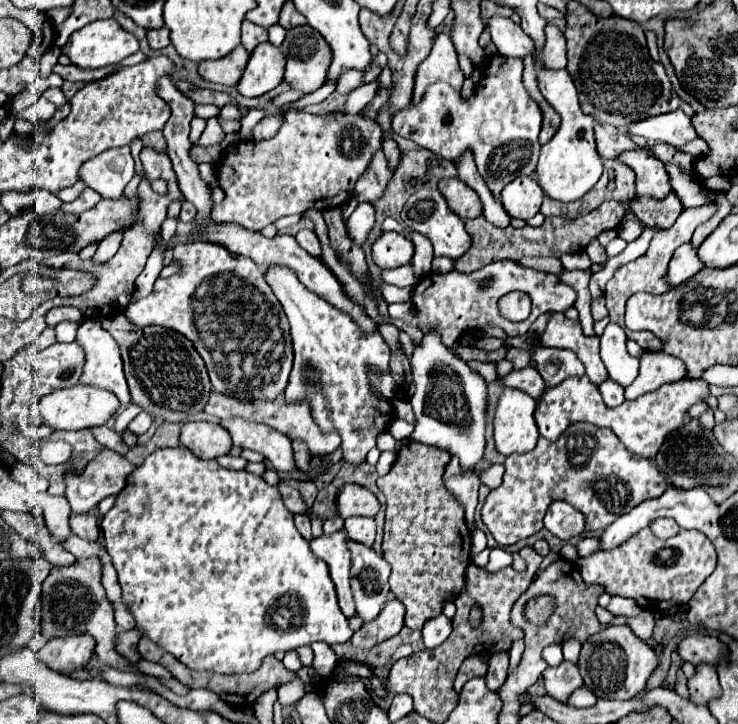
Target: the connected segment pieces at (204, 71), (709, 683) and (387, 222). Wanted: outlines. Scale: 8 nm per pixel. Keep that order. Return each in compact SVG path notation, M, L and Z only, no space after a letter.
M238 45L232 53L216 61L202 61L198 63L198 73L202 79L220 83L220 85L236 85L246 69L248 53L242 45Z
M698 663L694 677L688 679L690 701L696 705L706 705L710 699L720 695L720 683L714 665Z
M388 217L387 219L384 220L384 222L381 225L381 230L382 232L387 232L387 231L396 231L404 235L405 237L408 237L410 233L412 233L412 230L410 228L405 229L402 228L402 225L392 219L391 217Z

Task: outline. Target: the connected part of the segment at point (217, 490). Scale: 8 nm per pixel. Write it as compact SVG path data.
M186 447L176 449L158 449L144 465L140 465L130 477L128 485L118 493L118 499L114 507L104 515L104 521L100 525L106 541L106 551L112 557L112 563L118 571L118 583L122 587L122 599L136 617L136 625L162 649L172 653L178 661L182 661L186 667L194 671L214 671L220 675L230 673L252 673L260 667L262 659L266 655L272 655L276 651L290 651L302 645L310 645L314 641L324 641L328 645L336 643L348 643L352 637L352 629L348 625L348 619L342 615L334 591L334 583L330 581L326 563L310 551L310 543L302 539L294 525L294 515L284 507L282 497L276 487L268 485L262 477L246 473L246 471L230 471L222 469L214 459L202 461L194 457Z

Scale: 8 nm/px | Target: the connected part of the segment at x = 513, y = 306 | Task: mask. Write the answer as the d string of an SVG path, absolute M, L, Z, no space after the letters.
M514 291L500 299L500 311L508 321L524 321L530 315L531 300L526 293Z

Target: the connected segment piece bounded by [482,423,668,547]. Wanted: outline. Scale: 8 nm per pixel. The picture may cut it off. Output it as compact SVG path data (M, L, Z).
M574 423L562 433L558 441L546 441L544 437L538 439L538 445L530 453L514 453L506 457L504 461L504 481L498 489L492 489L486 497L486 503L482 507L482 521L486 529L492 533L498 545L514 545L520 539L526 539L542 529L542 519L548 511L548 507L558 499L570 503L574 509L578 509L584 515L584 533L596 533L606 529L610 523L614 523L620 515L630 513L636 505L640 505L646 499L660 497L668 489L668 479L654 467L650 459L632 455L610 429L602 429L590 423Z

